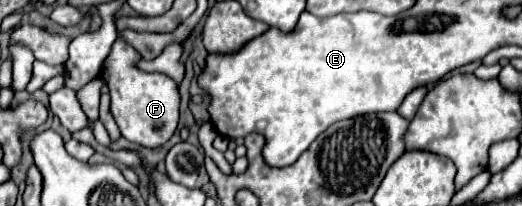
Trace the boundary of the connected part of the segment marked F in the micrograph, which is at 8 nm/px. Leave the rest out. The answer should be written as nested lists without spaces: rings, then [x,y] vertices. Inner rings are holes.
[[[118,35],[118,39],[112,45],[112,51],[102,63],[102,71],[98,77],[104,81],[104,85],[110,91],[110,111],[122,131],[122,135],[136,145],[142,147],[160,147],[166,143],[174,127],[178,125],[178,105],[180,95],[176,91],[176,83],[164,75],[164,73],[146,73],[138,69],[140,53],[132,49],[132,45],[126,45],[124,37]]]

